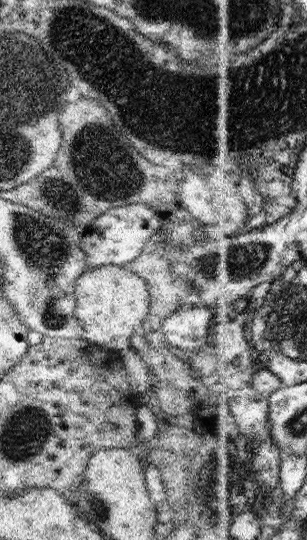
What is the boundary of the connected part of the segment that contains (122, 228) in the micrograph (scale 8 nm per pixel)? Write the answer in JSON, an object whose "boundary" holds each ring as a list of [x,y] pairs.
{"boundary":[[[138,203],[131,204],[131,206],[110,208],[98,215],[98,218],[87,225],[88,228],[82,233],[80,248],[88,256],[86,259],[87,270],[104,266],[104,264],[127,266],[141,253],[151,236],[166,224],[166,220],[162,219],[162,215],[158,214],[158,211],[151,208],[150,205]]]}

